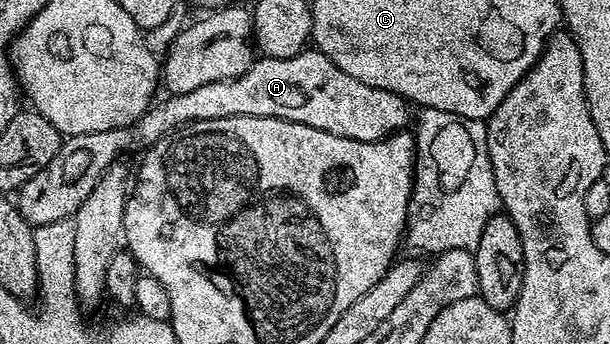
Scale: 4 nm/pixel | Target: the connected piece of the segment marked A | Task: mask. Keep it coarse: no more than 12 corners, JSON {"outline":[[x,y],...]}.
{"outline":[[317,50],[152,103],[134,127],[66,137],[17,190],[38,226],[105,170],[193,122],[301,122],[377,142],[413,120]]}

